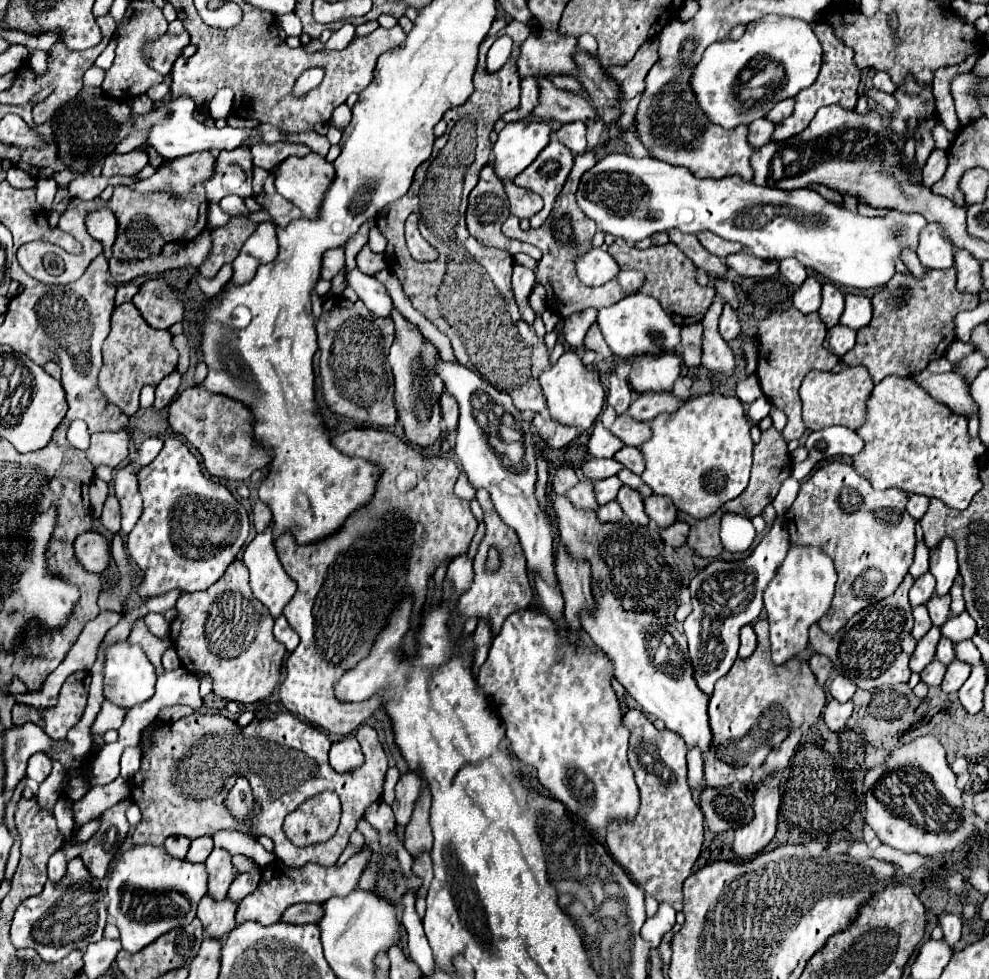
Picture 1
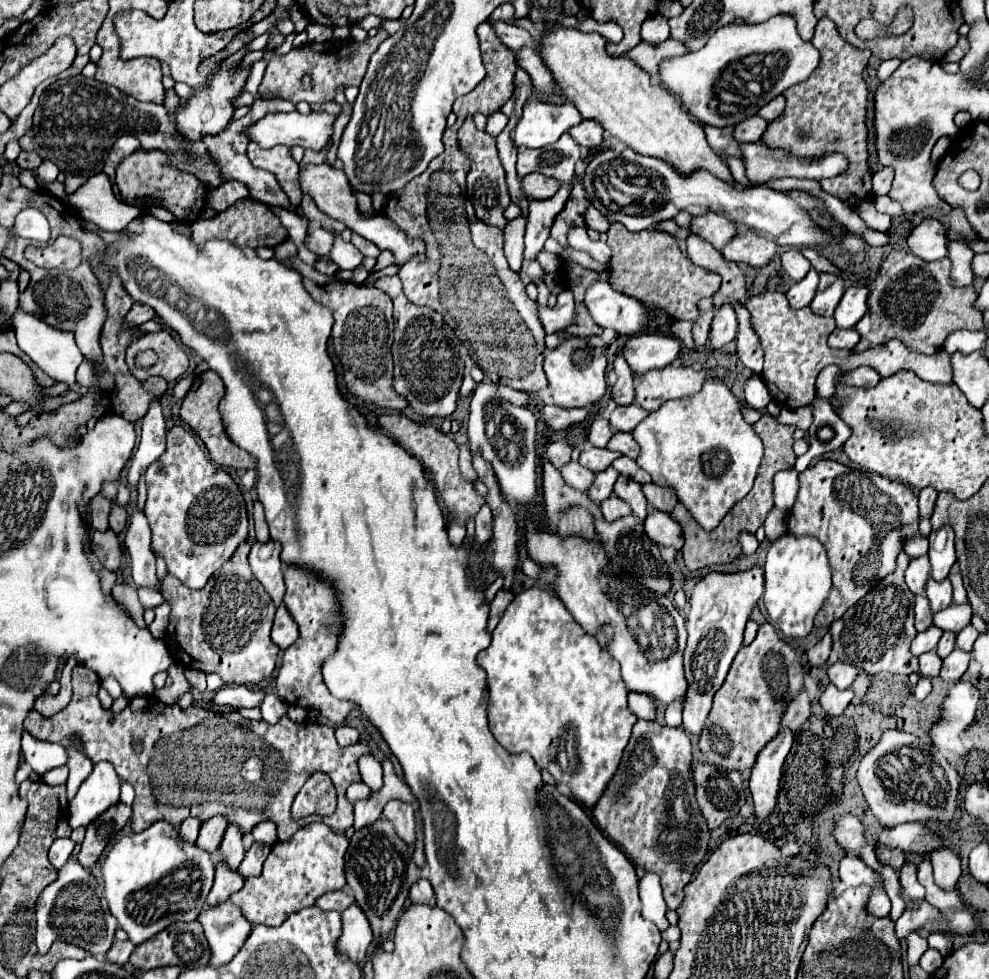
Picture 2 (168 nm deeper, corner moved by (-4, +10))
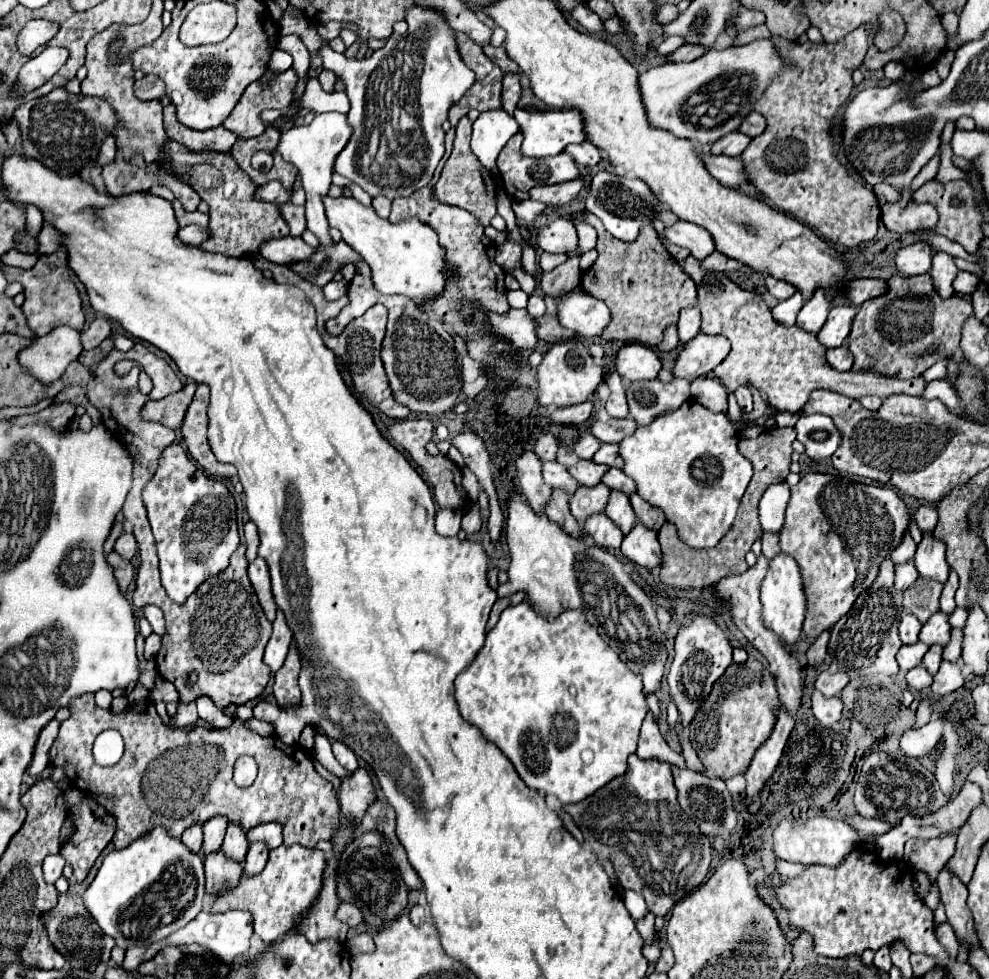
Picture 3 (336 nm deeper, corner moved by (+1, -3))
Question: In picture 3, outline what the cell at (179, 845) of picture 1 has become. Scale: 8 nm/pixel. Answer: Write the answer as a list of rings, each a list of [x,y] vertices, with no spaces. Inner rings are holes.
[[[192,825],[190,829],[186,829],[180,837],[184,841],[184,845],[194,851],[194,853],[200,853],[200,847],[202,847],[202,825]]]

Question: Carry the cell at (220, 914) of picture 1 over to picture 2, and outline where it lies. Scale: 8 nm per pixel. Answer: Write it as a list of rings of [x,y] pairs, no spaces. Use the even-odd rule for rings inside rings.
[[[221,860],[215,866],[215,882],[213,882],[213,888],[209,892],[207,902],[217,906],[217,904],[229,900],[229,896],[233,892],[237,892],[241,886],[243,886],[243,876],[237,874],[235,870],[227,868],[227,864]]]

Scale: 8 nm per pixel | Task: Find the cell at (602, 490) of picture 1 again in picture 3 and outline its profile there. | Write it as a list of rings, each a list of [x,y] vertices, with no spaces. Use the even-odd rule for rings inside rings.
[[[598,483],[596,487],[578,487],[574,497],[570,499],[570,511],[580,523],[584,523],[590,515],[604,511],[608,495],[610,489],[604,487],[604,483]]]

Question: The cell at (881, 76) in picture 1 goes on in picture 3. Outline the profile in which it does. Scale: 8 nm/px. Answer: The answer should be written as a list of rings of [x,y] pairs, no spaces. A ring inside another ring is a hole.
[[[892,61],[892,63],[888,63],[884,69],[884,79],[888,79],[888,81],[896,81],[896,79],[900,79],[902,75],[904,75],[904,65],[902,63],[898,63],[898,61]]]

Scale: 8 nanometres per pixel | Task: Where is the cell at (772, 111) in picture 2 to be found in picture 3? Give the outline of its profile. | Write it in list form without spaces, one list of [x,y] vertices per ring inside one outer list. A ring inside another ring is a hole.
[[[752,111],[752,113],[742,121],[740,131],[746,133],[746,135],[750,135],[750,137],[758,137],[758,135],[762,135],[762,133],[766,131],[766,119],[764,119],[760,113]]]

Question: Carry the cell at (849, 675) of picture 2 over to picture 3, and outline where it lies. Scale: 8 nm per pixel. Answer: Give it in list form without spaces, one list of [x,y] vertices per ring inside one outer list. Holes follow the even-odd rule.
[[[822,671],[818,675],[818,679],[816,679],[816,689],[824,697],[838,697],[846,685],[848,685],[848,675],[846,673],[830,675],[828,671]]]

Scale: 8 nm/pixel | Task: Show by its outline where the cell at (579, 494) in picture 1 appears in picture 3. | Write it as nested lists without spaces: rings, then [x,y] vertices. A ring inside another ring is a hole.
[[[558,461],[544,463],[544,481],[554,489],[568,491],[568,495],[574,495],[578,489],[576,479],[572,479],[572,475],[566,471],[566,467],[560,465]]]

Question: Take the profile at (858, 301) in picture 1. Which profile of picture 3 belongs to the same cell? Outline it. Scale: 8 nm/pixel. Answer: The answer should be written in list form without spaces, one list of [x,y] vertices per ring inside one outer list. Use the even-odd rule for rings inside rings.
[[[842,303],[842,305],[834,305],[830,309],[830,315],[824,323],[824,327],[818,333],[818,339],[822,345],[826,347],[840,347],[852,327],[852,319],[856,315],[856,307],[850,303]]]

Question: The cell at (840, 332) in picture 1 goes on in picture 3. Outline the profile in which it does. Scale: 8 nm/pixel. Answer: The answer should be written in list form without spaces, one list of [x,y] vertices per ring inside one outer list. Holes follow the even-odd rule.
[[[846,345],[828,349],[828,351],[826,351],[826,357],[828,357],[828,363],[830,363],[834,369],[838,369],[838,371],[848,371],[848,369],[852,367],[852,353],[848,351]]]

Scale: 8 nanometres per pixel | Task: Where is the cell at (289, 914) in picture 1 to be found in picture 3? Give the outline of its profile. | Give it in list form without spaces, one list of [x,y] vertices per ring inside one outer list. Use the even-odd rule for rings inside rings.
[[[340,903],[340,907],[336,909],[336,919],[348,923],[350,927],[358,927],[362,923],[362,913],[358,907],[350,903]]]

